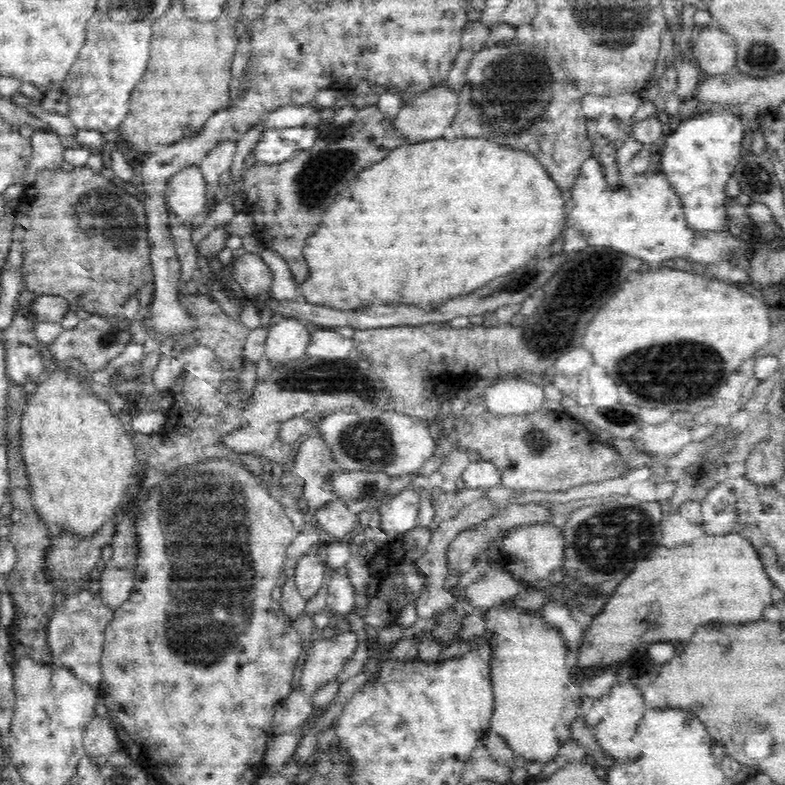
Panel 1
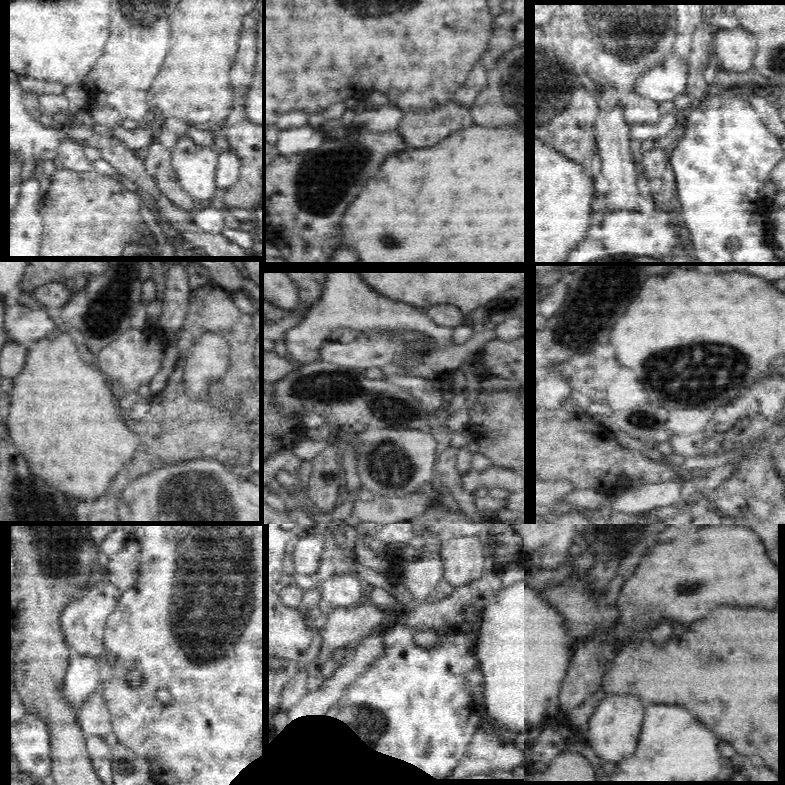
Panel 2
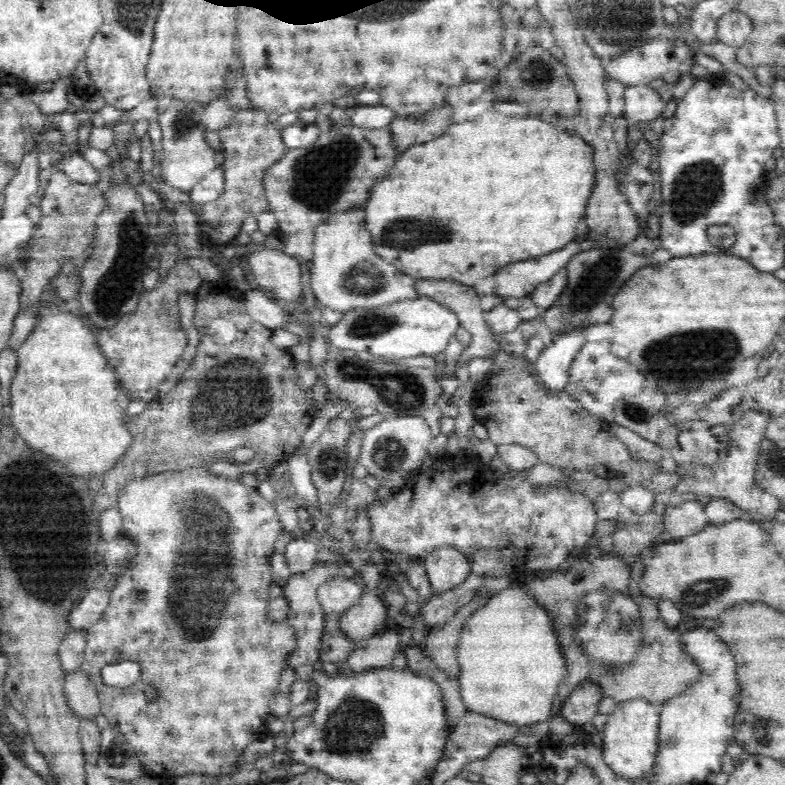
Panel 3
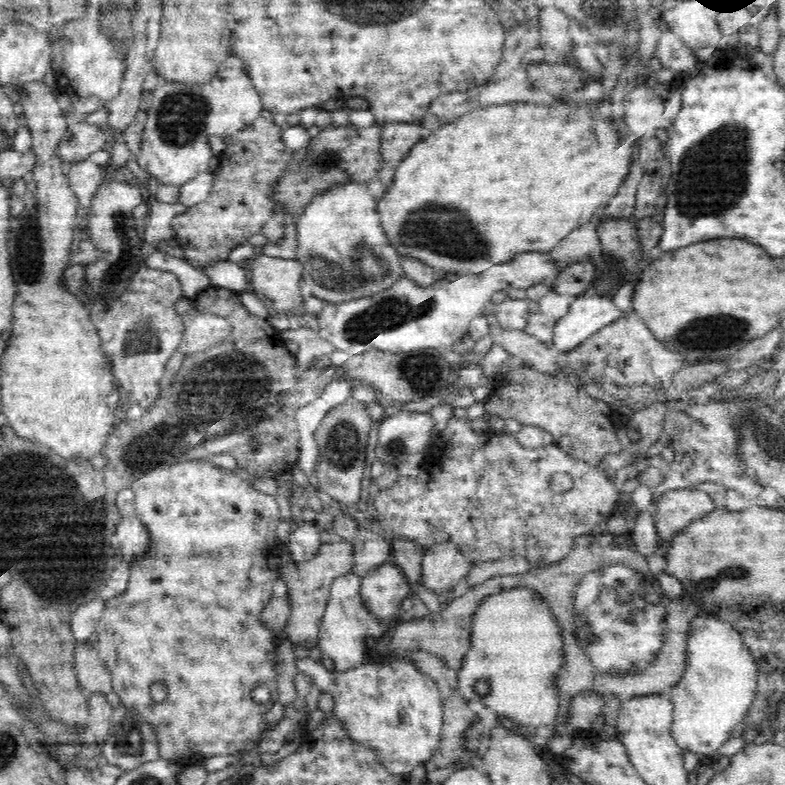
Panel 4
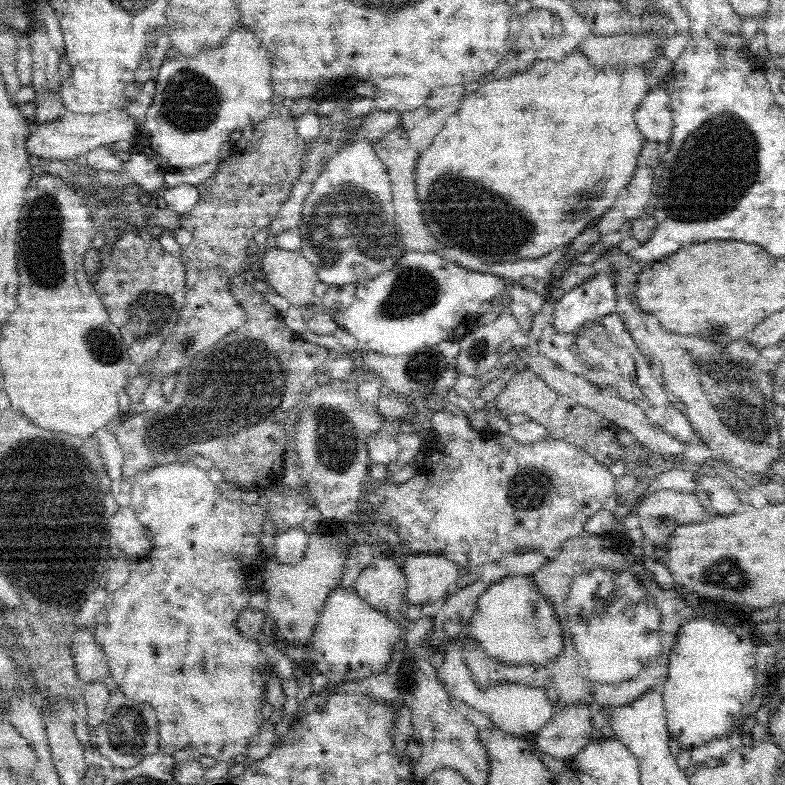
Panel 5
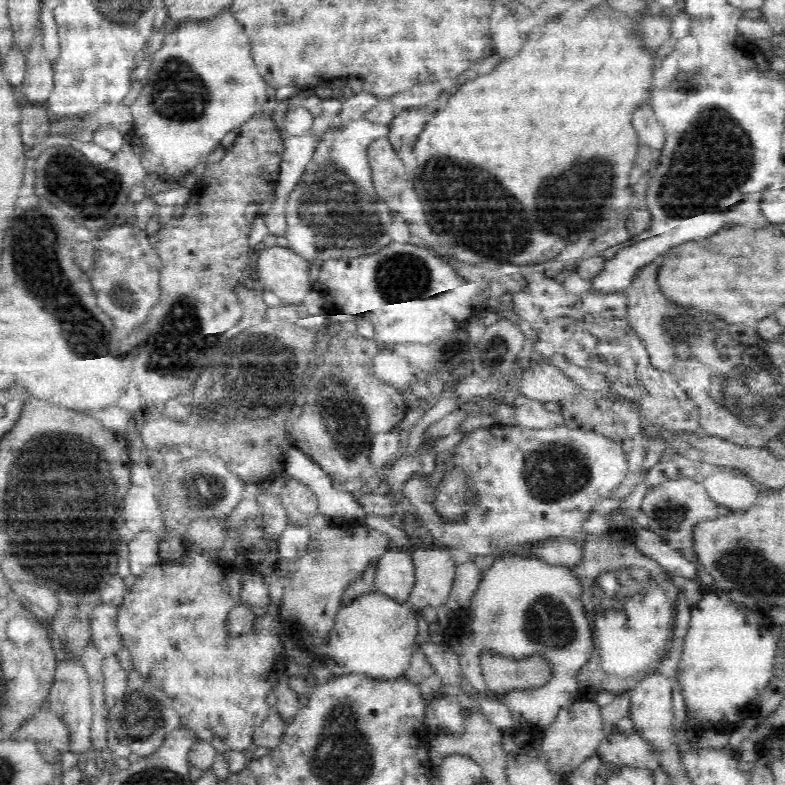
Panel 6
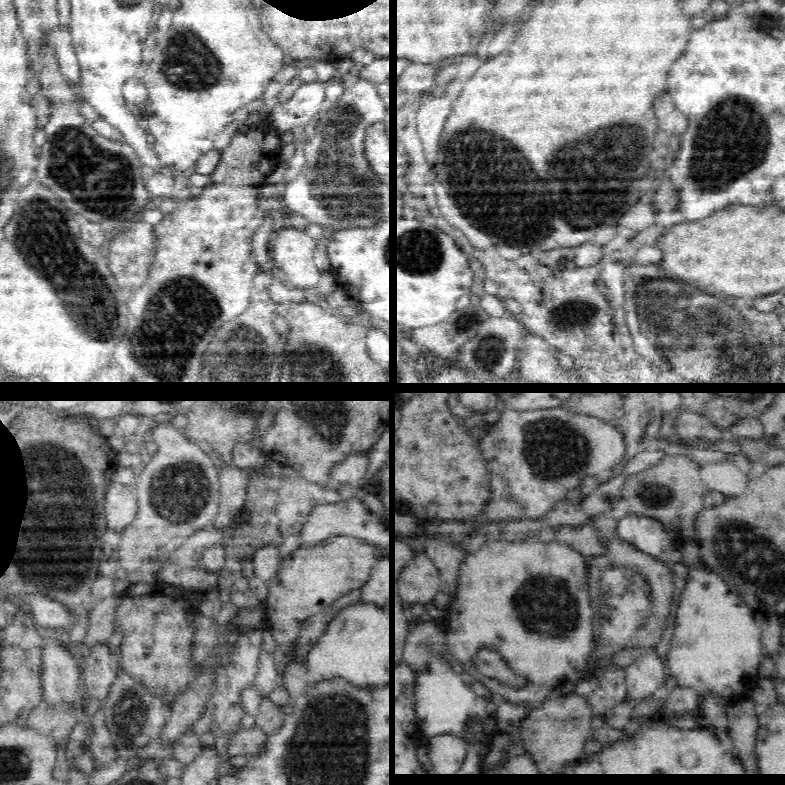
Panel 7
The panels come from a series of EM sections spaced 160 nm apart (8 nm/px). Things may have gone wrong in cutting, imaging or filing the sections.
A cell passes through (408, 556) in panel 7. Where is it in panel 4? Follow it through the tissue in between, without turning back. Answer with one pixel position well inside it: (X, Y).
(384, 588)

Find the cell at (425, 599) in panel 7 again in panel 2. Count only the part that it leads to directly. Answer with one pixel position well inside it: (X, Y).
(461, 559)

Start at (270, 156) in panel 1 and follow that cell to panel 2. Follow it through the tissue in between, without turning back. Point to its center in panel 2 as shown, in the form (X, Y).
(305, 139)

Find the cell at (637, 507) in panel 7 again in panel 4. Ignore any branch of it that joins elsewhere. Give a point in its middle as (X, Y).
(676, 508)

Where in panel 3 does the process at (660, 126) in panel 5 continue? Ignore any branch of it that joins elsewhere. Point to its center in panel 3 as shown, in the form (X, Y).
(644, 104)

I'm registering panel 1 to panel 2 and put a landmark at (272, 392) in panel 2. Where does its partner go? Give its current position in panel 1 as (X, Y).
(264, 376)

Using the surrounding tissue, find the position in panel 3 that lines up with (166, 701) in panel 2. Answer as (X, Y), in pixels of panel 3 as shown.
(155, 698)

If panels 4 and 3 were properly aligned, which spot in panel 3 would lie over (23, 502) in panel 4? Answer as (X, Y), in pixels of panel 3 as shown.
(31, 496)

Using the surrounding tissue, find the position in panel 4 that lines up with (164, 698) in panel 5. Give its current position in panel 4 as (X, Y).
(172, 692)

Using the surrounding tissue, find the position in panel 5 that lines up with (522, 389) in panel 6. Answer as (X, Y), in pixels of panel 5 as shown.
(510, 392)

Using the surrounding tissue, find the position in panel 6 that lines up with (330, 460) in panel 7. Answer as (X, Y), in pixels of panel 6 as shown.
(346, 449)

